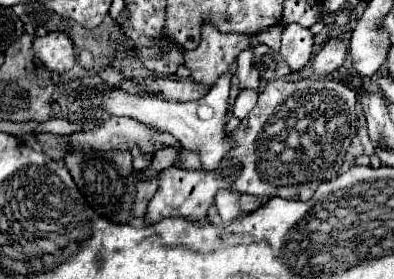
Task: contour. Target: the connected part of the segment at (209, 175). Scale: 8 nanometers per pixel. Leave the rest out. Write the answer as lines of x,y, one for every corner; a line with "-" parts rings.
295,78
295,80
273,80
273,82
267,82
267,86
263,88
263,92
259,92
259,100
257,100
257,106
251,110
251,114
241,120
239,128
231,132
231,140
233,140
233,148
225,154
225,158
219,162
219,168
217,170
183,170
183,168
177,168
177,166
171,166
167,170
163,170
161,174
161,182
159,182
159,190
155,192
155,196
151,198
151,206
147,208
147,218
145,218
145,224
151,224
151,222
159,222
161,218
167,218
167,216
185,216
189,220
203,220
205,214
207,214
207,208
215,202
215,194
219,190
229,190
229,192
241,192
241,194
251,194
251,196
281,196
281,198
301,198
301,200
309,200
317,186
321,182
327,182
331,180
333,176
339,174
341,170
341,164
343,164
343,158
347,154
347,148
355,136
355,120
357,120
357,96
355,92
343,82
343,80
335,80
335,78

